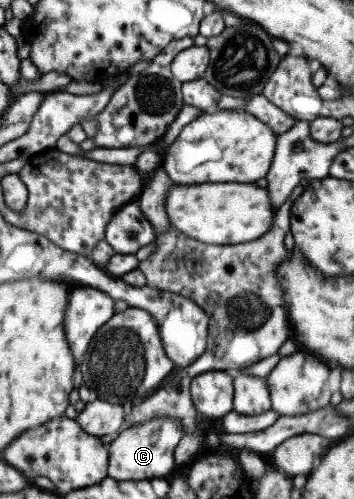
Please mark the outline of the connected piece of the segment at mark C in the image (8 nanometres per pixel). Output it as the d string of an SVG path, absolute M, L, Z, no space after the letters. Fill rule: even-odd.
M156 417L127 426L108 444L107 476L117 481L149 481L166 478L174 464L173 450L182 438L182 422L170 417Z

